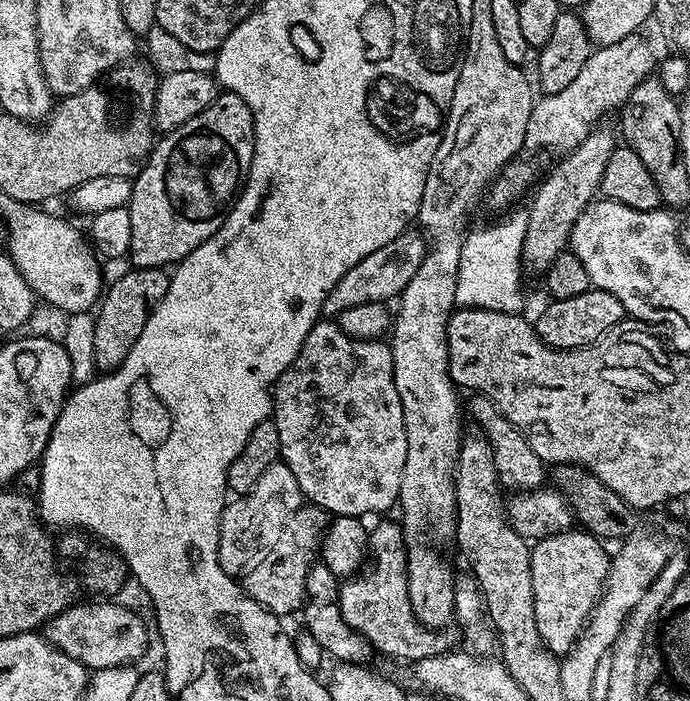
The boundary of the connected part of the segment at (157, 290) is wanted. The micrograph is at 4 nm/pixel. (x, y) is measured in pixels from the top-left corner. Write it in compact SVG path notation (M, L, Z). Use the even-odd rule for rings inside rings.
M132 268L107 285L94 312L94 362L101 373L112 372L130 354L142 334L142 326L146 326L146 318L152 313L153 304L166 294L169 279L169 273L163 268Z

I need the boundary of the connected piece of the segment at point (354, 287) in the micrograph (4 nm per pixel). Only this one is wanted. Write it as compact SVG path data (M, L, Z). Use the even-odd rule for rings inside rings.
M405 230L401 236L394 238L394 242L386 242L382 250L374 250L374 254L366 254L358 266L348 273L326 294L323 315L328 318L339 317L342 310L350 306L358 306L362 302L378 302L384 304L388 300L395 301L404 288L418 274L418 266L424 260L426 240L419 231Z

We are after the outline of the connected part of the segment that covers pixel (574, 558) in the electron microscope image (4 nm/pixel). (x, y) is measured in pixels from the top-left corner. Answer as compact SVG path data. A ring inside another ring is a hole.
M569 530L559 532L550 538L542 538L531 545L532 557L530 558L530 579L534 581L534 614L538 621L538 630L542 634L542 642L550 646L554 655L561 658L568 655L574 647L588 617L596 609L600 596L604 592L604 583L608 581L608 565L610 552L607 552L600 537L593 536L587 530Z

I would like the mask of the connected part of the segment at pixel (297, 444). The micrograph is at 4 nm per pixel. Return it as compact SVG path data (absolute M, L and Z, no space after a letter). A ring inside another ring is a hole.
M321 319L306 334L306 342L302 342L302 350L294 362L287 368L274 385L272 397L272 415L278 426L278 442L280 443L280 460L290 466L290 474L298 478L300 495L309 505L323 510L332 516L358 516L368 518L371 512L388 514L391 508L397 507L402 486L402 470L406 466L406 422L402 418L402 398L398 398L398 386L394 386L394 362L391 347L383 339L355 340L342 331L339 323L331 319Z

